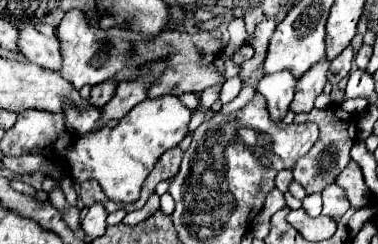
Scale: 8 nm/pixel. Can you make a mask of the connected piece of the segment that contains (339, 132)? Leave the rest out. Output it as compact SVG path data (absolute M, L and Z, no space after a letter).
M333 104L325 110L313 108L309 114L297 114L295 122L297 124L313 122L319 126L317 144L313 144L313 148L307 152L307 156L297 160L297 168L293 168L293 178L305 188L307 194L315 194L315 192L321 192L327 184L333 184L335 176L349 164L349 160L351 160L349 150L357 138L357 118L353 114L347 114L341 106Z

